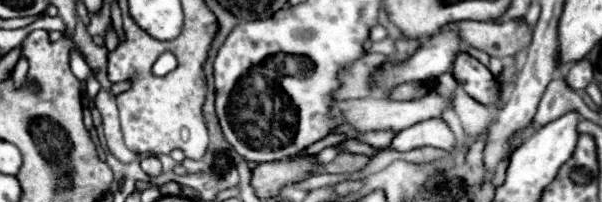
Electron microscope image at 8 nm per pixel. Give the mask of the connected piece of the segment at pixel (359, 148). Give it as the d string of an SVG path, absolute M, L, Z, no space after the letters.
M349 138L347 142L343 142L343 144L339 146L339 150L351 150L351 152L355 152L355 154L371 154L371 156L375 156L375 154L381 152L381 150L375 150L375 148L363 144L363 142L355 140L355 138Z

